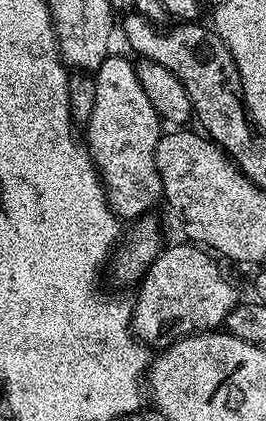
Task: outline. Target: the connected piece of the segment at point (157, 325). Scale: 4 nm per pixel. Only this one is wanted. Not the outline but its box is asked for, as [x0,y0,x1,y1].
[130,245,240,348]

